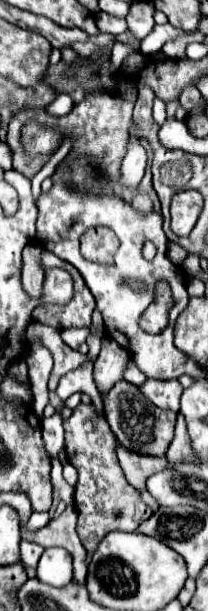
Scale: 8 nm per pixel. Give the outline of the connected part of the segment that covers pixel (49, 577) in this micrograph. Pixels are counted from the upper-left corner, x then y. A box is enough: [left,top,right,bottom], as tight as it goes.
[36,548,72,588]

